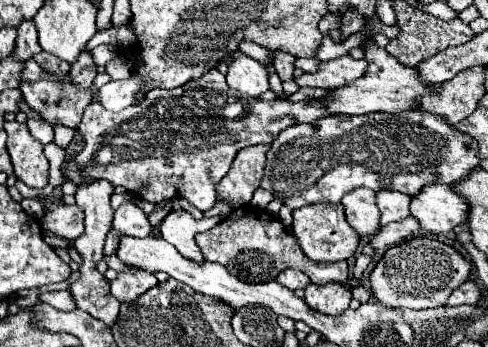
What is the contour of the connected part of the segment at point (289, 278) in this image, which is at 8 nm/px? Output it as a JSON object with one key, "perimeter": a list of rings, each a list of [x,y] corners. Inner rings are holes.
{"perimeter":[[[287,269],[287,271],[279,273],[275,281],[277,281],[277,283],[281,283],[283,287],[287,287],[287,289],[293,289],[293,291],[295,291],[295,289],[305,289],[305,287],[307,287],[307,283],[309,283],[309,277],[307,277],[303,271]]]}

